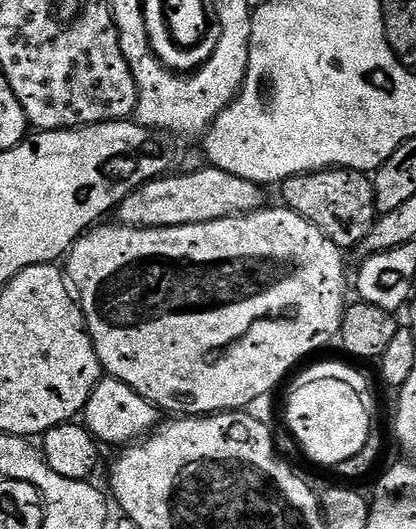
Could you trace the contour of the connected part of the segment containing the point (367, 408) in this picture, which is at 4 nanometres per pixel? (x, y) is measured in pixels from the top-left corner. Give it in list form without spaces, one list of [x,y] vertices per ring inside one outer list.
[[[314,364],[305,368],[293,377],[294,385],[286,396],[286,424],[312,463],[337,466],[368,442],[374,424],[374,396],[365,378],[346,364]]]

